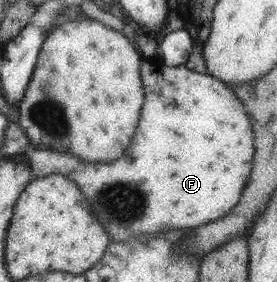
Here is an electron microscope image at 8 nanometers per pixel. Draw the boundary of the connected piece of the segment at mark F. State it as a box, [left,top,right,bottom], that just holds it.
[19,59,251,242]

